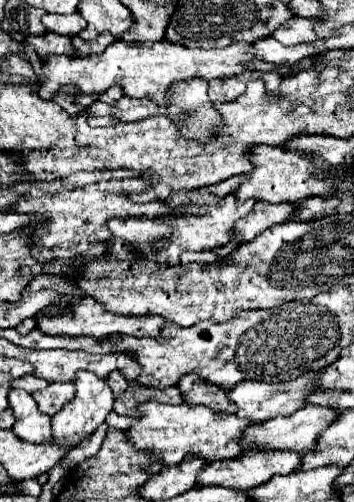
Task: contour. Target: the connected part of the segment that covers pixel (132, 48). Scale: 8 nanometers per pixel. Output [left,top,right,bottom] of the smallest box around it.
[35,41,321,107]

